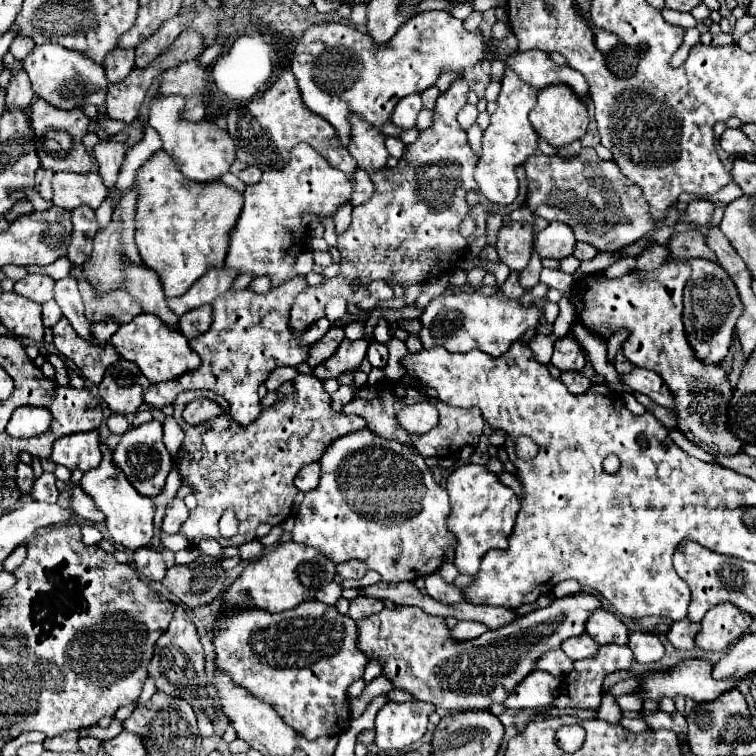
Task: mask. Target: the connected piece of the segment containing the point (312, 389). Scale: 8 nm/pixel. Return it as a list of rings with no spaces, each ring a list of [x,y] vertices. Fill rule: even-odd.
[[[300,373],[294,383],[296,393],[290,397],[280,397],[274,405],[264,409],[252,427],[236,427],[236,423],[228,417],[216,417],[202,425],[188,425],[184,423],[182,411],[192,399],[208,397],[216,403],[224,401],[212,391],[186,391],[176,397],[174,419],[186,433],[178,453],[180,471],[184,481],[194,487],[194,495],[198,499],[198,507],[180,529],[190,545],[198,545],[202,539],[216,539],[222,547],[240,547],[256,537],[258,525],[268,523],[276,527],[284,523],[292,511],[294,495],[298,493],[294,477],[300,467],[318,461],[324,451],[340,439],[340,435],[368,427],[362,417],[334,413],[330,407],[330,395],[324,391],[322,381],[316,375]],[[226,509],[232,509],[240,523],[238,535],[230,539],[224,539],[218,533],[218,519]]]

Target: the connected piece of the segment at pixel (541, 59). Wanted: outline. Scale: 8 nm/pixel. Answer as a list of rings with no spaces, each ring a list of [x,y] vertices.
[[[516,51],[506,59],[506,65],[514,69],[522,81],[526,81],[536,89],[564,83],[574,91],[578,99],[586,101],[590,97],[588,95],[590,87],[584,75],[572,67],[558,67],[544,51],[524,51],[524,53]]]

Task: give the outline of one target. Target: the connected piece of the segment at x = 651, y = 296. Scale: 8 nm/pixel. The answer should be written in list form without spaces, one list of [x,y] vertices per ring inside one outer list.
[[[666,257],[654,271],[630,271],[618,279],[608,279],[604,271],[586,275],[572,285],[570,299],[576,307],[578,321],[600,339],[608,339],[618,329],[628,329],[628,339],[622,343],[624,357],[636,367],[648,367],[656,371],[670,391],[676,395],[678,429],[702,447],[704,451],[742,451],[740,439],[736,439],[726,425],[728,399],[732,387],[720,365],[704,367],[692,359],[692,349],[684,339],[682,325],[682,289],[690,277],[690,261],[674,261]]]

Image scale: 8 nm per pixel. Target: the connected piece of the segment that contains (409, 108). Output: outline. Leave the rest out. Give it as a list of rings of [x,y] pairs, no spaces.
[[[408,95],[404,99],[400,99],[400,103],[396,105],[396,111],[392,113],[392,123],[402,127],[402,129],[412,129],[416,125],[416,117],[422,109],[422,99],[420,95]]]

